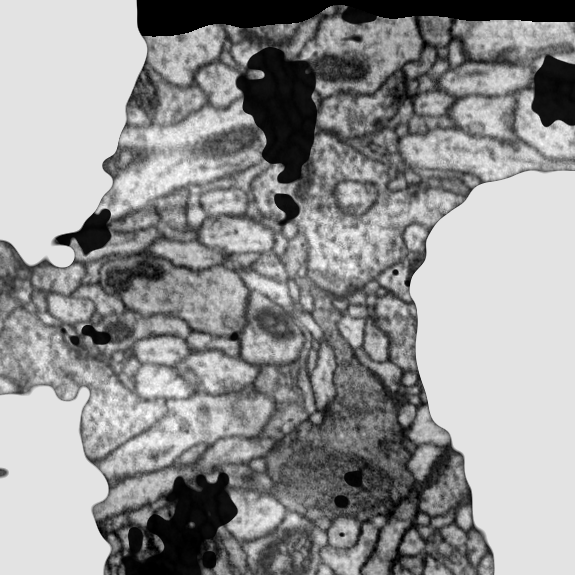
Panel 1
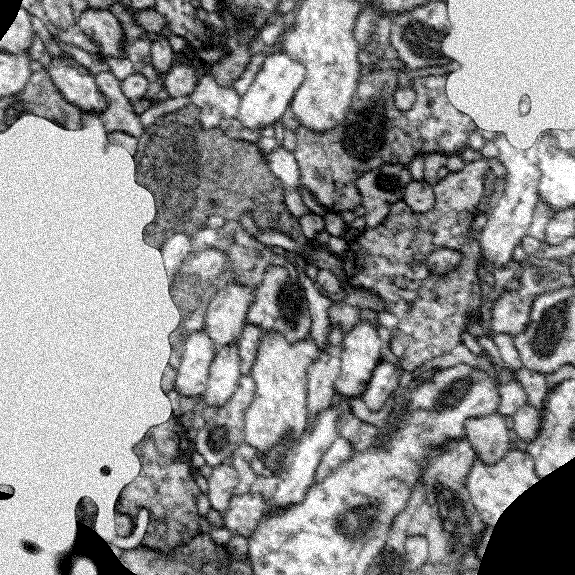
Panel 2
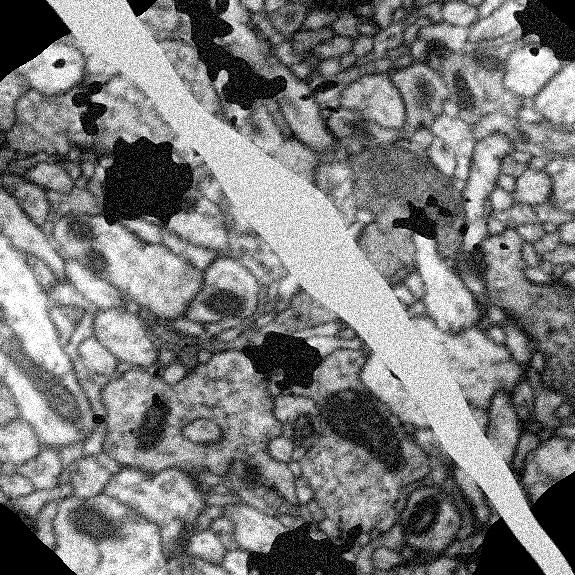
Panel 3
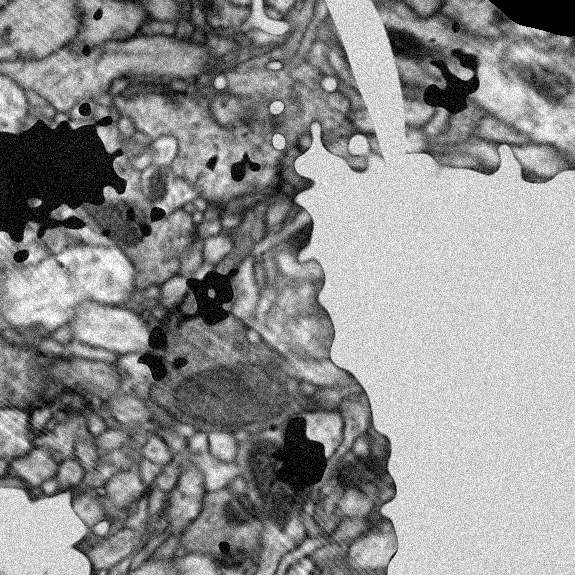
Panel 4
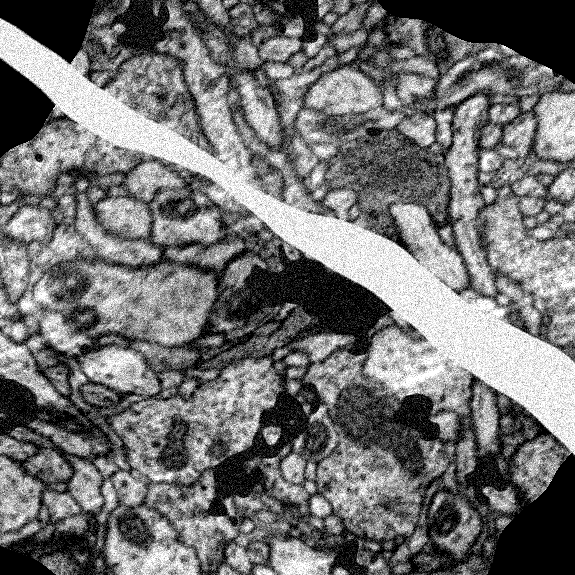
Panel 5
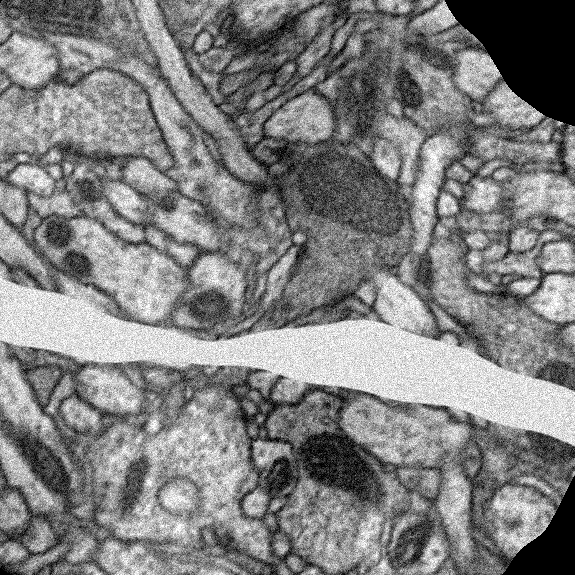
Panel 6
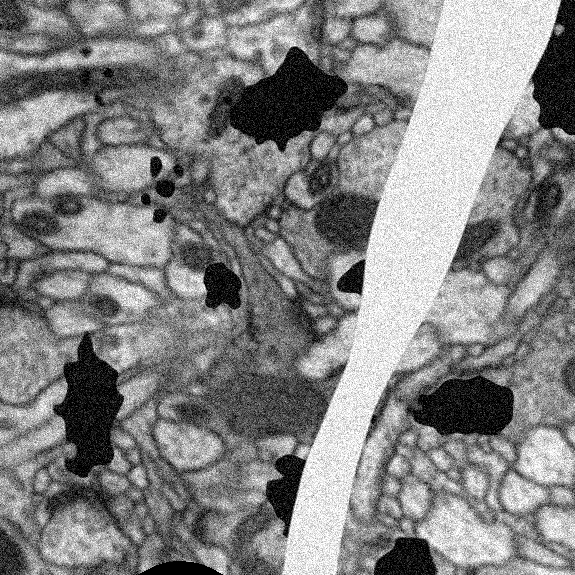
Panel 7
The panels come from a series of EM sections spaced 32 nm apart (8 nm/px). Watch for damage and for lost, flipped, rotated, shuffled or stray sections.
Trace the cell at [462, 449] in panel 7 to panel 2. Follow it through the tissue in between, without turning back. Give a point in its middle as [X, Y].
[148, 19]

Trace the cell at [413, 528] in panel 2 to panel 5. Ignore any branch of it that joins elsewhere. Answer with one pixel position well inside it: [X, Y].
[21, 432]

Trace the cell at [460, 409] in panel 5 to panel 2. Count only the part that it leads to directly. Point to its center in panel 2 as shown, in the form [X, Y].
[321, 34]

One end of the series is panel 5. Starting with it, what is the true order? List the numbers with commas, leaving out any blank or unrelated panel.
5, 7, 3, 6, 1, 4, 2

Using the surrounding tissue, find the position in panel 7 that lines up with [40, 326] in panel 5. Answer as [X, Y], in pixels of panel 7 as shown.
[33, 183]

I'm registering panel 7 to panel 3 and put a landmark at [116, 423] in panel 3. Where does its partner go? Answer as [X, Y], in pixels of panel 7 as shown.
[195, 91]

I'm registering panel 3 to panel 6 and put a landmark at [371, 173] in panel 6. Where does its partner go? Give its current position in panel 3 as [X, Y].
[431, 168]

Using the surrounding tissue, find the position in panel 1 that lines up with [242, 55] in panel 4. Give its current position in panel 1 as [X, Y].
[360, 144]

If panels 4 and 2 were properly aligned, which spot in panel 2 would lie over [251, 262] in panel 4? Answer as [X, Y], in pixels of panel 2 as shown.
[288, 247]

